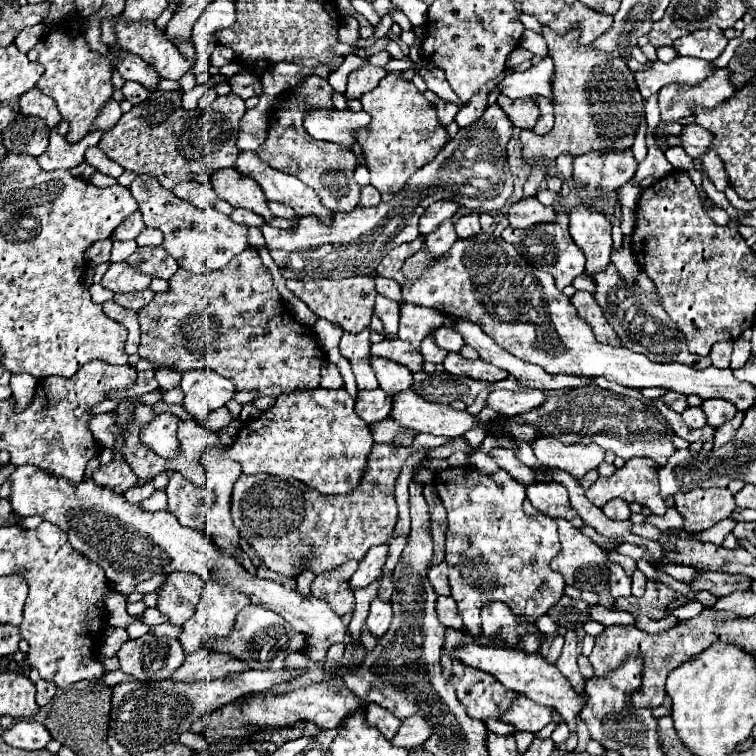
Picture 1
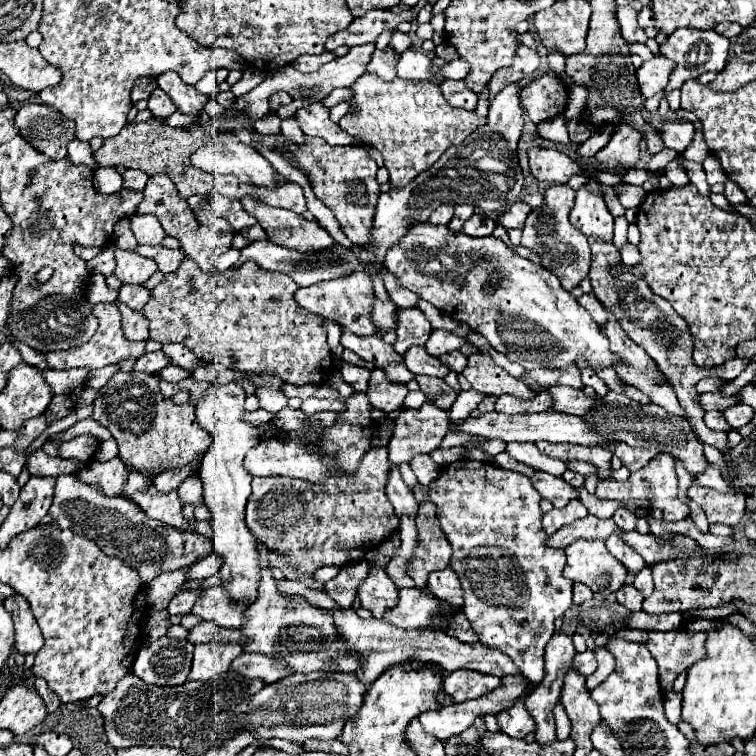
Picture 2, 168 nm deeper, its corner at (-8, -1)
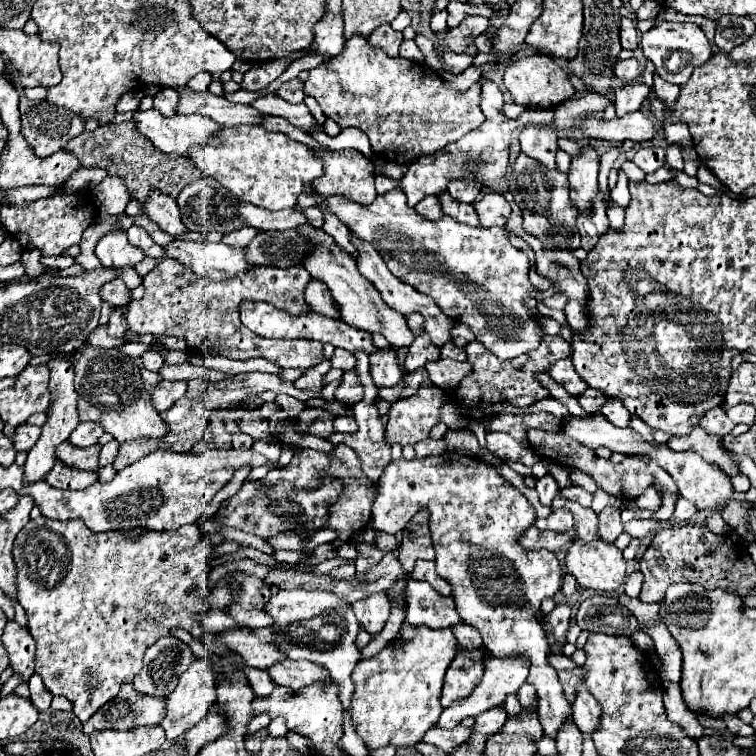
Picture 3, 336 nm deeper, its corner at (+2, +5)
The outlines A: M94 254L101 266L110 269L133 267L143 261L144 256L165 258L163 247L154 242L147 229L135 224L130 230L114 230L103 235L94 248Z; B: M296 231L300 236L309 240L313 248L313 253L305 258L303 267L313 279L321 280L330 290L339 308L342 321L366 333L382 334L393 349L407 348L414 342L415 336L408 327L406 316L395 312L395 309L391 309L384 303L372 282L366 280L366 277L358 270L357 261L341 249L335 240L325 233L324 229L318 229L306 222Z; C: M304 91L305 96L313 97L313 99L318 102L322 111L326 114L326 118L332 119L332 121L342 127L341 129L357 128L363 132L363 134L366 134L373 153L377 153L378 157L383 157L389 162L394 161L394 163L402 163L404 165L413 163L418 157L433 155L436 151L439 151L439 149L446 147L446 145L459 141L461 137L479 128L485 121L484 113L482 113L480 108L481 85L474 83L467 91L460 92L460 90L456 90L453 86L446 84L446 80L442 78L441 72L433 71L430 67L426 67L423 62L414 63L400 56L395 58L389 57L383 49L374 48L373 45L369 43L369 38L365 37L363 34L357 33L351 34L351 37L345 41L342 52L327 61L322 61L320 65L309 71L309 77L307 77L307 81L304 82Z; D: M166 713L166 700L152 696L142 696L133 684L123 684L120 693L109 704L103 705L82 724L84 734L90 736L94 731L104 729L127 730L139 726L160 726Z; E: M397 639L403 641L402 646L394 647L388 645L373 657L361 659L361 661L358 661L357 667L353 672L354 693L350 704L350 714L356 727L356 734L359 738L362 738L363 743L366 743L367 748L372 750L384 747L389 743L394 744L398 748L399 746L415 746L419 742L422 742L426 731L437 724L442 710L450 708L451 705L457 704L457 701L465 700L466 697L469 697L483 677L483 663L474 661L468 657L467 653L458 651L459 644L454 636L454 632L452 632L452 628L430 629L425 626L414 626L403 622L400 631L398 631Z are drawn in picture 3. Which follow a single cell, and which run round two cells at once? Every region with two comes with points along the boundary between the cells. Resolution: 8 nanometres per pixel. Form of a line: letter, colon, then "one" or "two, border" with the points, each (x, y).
A: two, border (127, 230), (126, 236), (128, 241), (145, 255)
B: one
C: one
D: one
E: two, border (459, 652), (445, 670), (439, 699), (443, 708)

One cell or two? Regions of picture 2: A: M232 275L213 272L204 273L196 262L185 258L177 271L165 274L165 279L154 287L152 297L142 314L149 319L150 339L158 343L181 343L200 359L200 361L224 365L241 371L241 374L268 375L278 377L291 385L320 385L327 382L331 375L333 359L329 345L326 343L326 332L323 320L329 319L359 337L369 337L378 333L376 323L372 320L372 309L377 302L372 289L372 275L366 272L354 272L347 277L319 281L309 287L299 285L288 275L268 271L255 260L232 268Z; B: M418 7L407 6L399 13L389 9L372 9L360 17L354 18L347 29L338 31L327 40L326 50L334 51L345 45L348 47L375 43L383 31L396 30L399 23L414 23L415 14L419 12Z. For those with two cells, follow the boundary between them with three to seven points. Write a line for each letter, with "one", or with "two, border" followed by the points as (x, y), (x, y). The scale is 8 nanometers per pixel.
A: two, border (298, 287), (293, 295), (295, 300), (305, 310), (310, 310), (320, 315), (323, 319)
B: one

